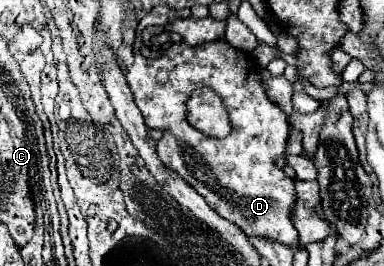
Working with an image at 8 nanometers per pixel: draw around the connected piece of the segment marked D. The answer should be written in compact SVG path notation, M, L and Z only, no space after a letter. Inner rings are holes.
M224 40L200 46L180 42L154 60L136 52L126 82L146 126L164 132L158 140L158 156L170 170L178 172L218 214L240 226L248 238L266 236L286 246L298 246L298 230L290 220L290 206L296 200L294 180L274 164L274 158L286 150L290 126L284 112L268 100L256 64L246 58L248 54ZM198 86L210 86L222 96L232 126L227 138L208 138L186 122L186 98Z

